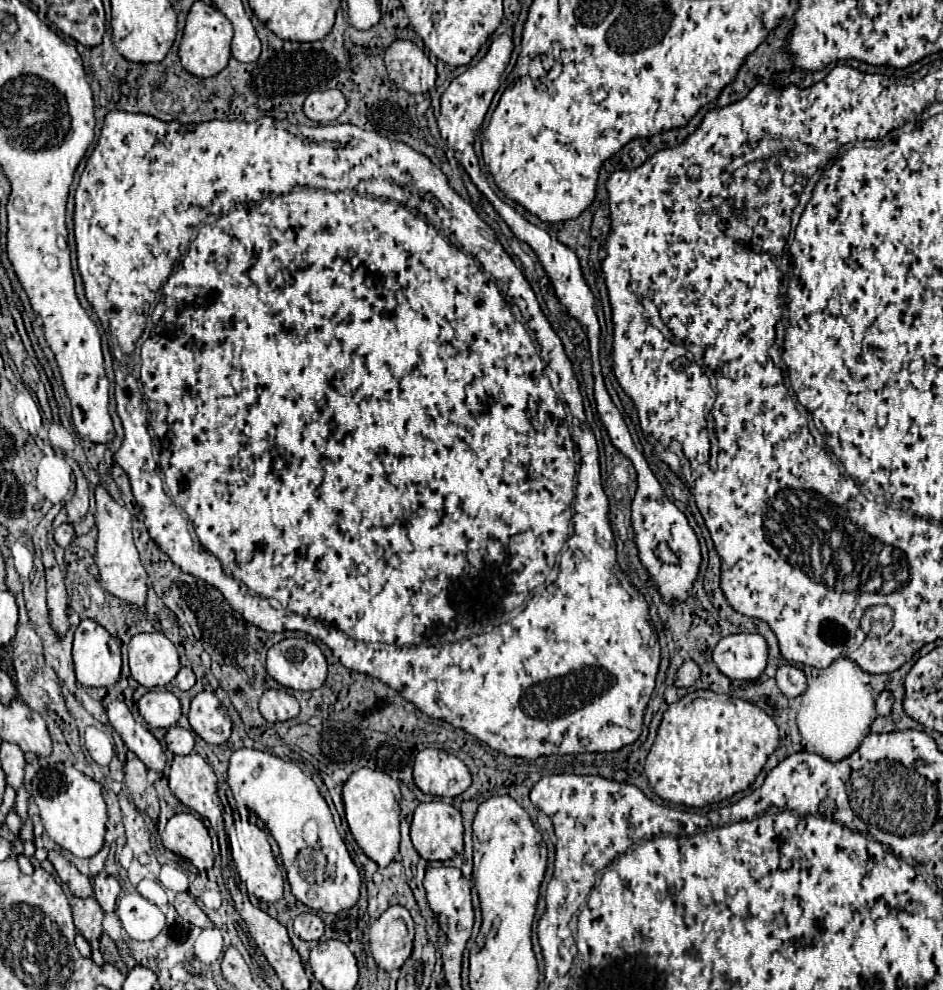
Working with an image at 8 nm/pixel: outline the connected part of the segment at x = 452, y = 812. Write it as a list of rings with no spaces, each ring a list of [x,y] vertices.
[[[445,801],[421,803],[413,813],[411,839],[417,853],[427,861],[449,861],[463,851],[463,819],[459,809]]]

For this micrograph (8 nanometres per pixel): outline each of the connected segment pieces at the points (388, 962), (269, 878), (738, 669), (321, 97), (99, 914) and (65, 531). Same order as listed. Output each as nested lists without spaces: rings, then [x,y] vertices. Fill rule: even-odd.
[[[401,905],[389,907],[369,927],[369,947],[375,963],[385,971],[399,969],[411,955],[413,935],[409,911]]]
[[[251,825],[241,839],[239,851],[233,851],[241,883],[245,883],[247,891],[259,901],[279,901],[283,897],[283,875],[273,857],[267,835],[257,825]]]
[[[759,633],[727,635],[717,643],[713,661],[729,679],[755,681],[767,667],[765,637]]]
[[[325,89],[311,93],[303,103],[303,113],[307,119],[317,123],[335,121],[347,107],[345,95],[339,89]]]
[[[69,895],[71,907],[73,907],[73,919],[77,931],[87,939],[87,941],[97,941],[101,937],[101,923],[103,923],[103,909],[97,905],[93,897],[81,899],[75,895]]]
[[[63,523],[54,530],[54,540],[57,545],[61,547],[69,547],[75,539],[75,531],[73,531],[73,525],[71,523]]]

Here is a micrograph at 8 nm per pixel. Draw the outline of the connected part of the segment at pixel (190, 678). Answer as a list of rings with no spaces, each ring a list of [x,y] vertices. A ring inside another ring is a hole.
[[[181,667],[175,681],[173,681],[179,689],[191,689],[195,685],[195,673],[189,667]]]

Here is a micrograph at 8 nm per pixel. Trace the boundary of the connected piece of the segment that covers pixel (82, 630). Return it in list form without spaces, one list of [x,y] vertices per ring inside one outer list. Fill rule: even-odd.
[[[83,619],[77,625],[75,637],[73,637],[73,665],[75,665],[75,675],[81,685],[109,687],[109,685],[115,685],[121,675],[121,649],[117,641],[107,633],[105,627],[101,627],[93,619]]]

